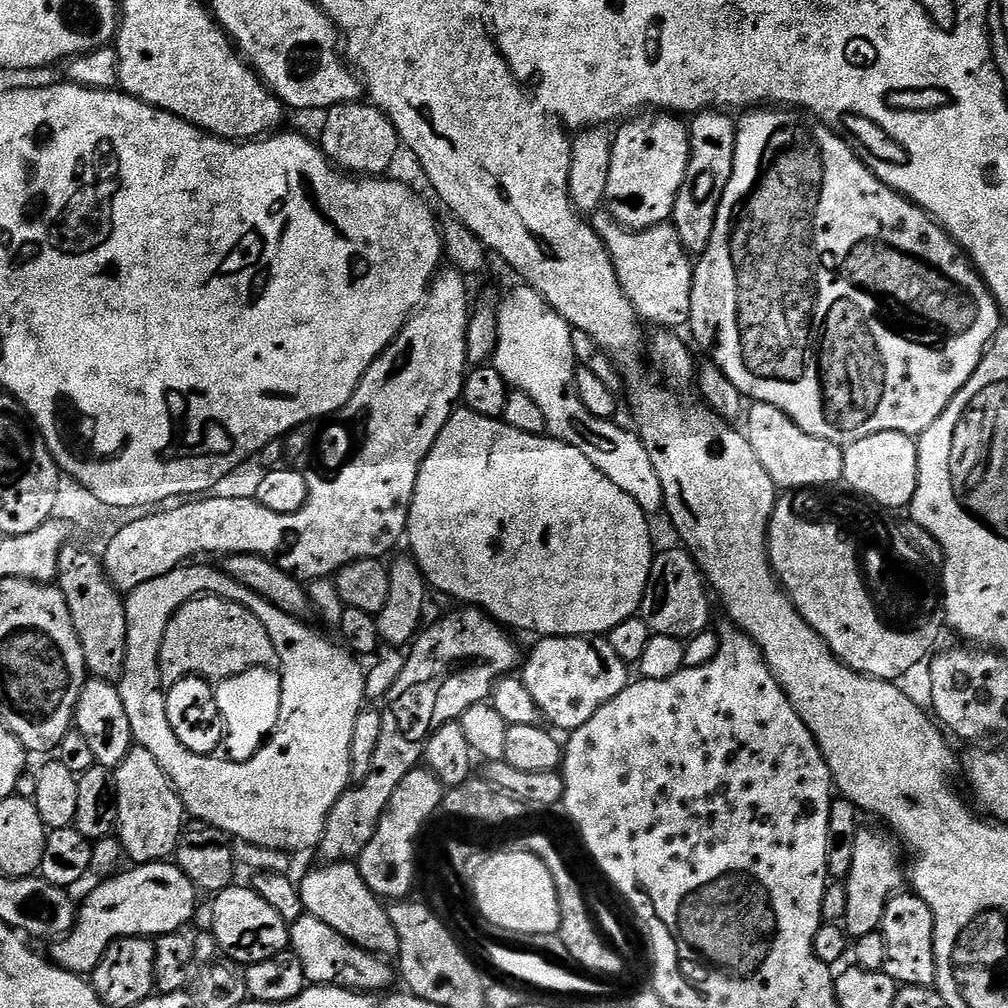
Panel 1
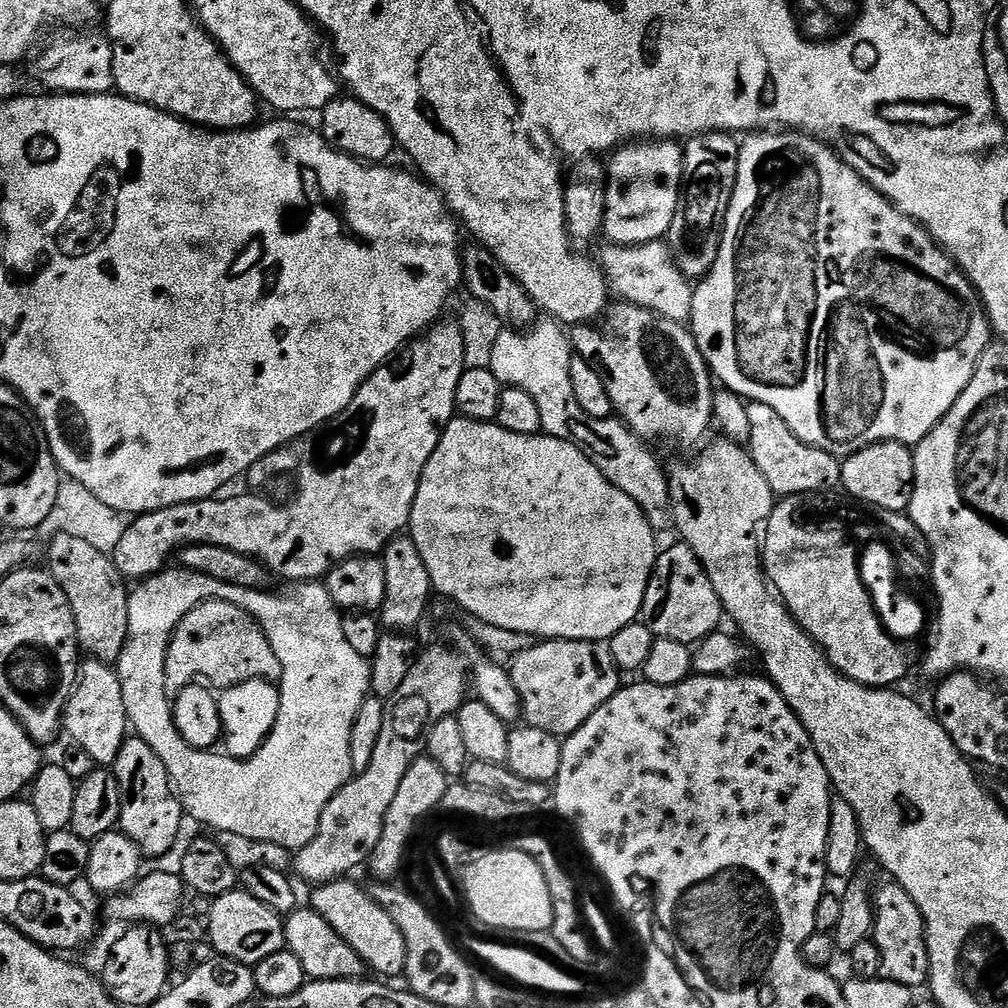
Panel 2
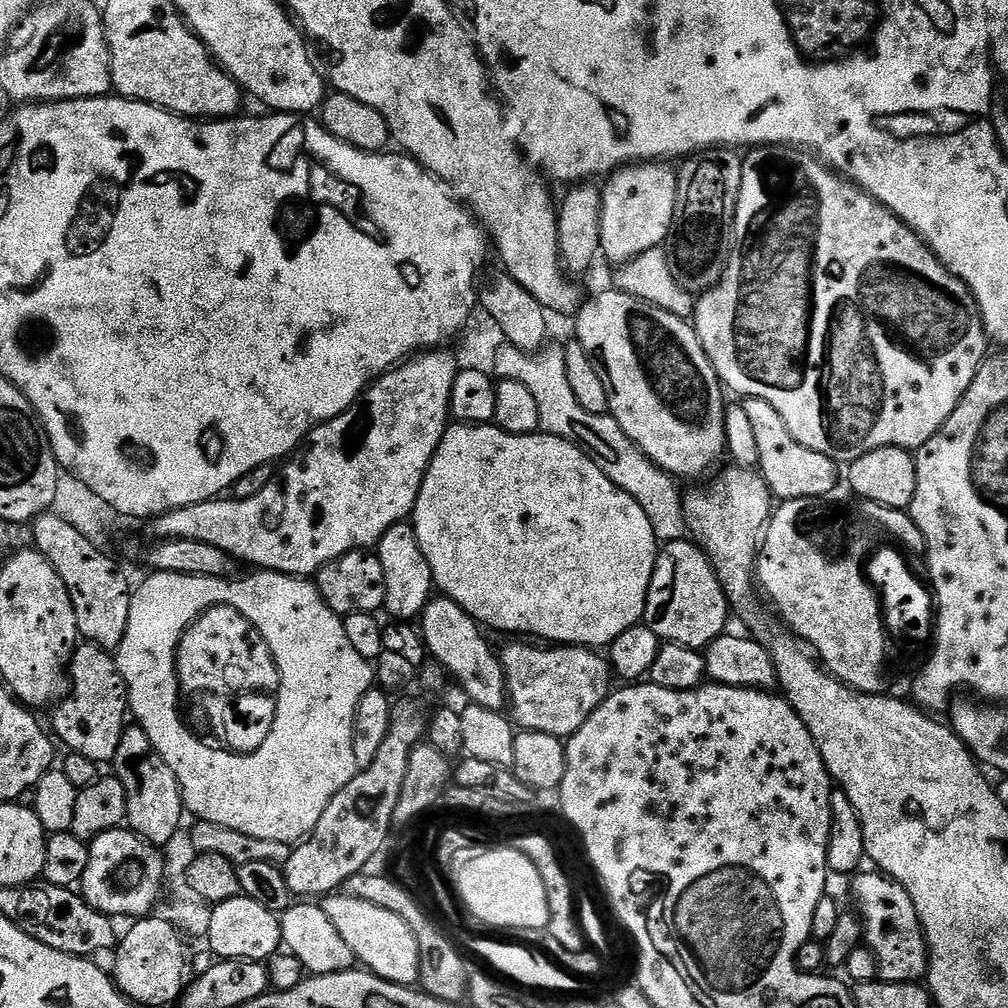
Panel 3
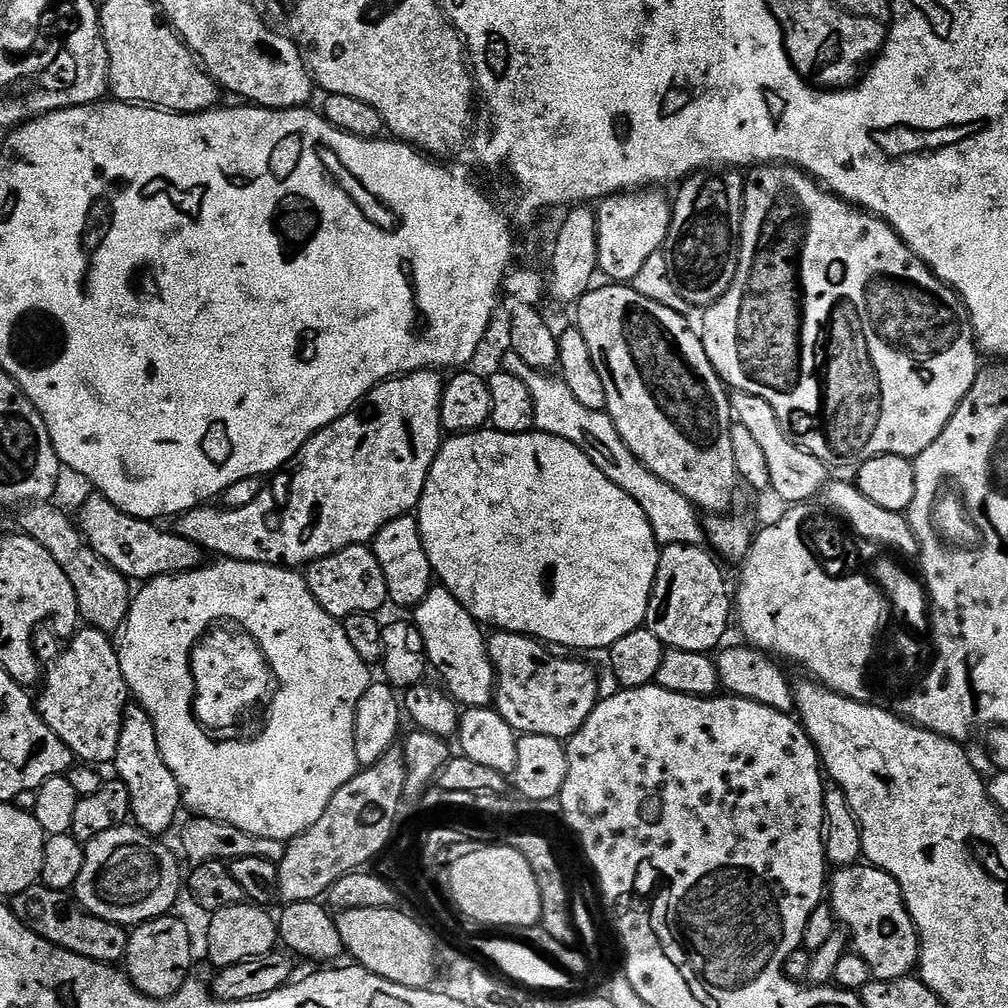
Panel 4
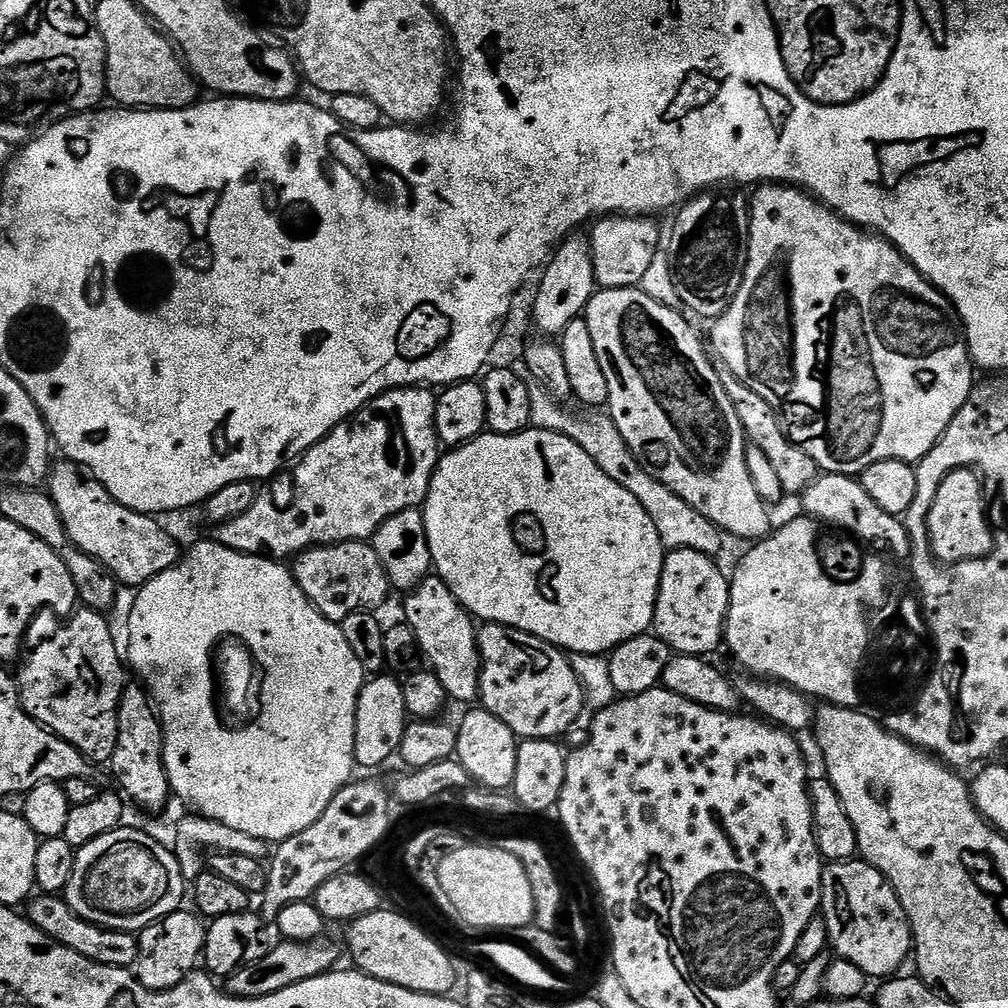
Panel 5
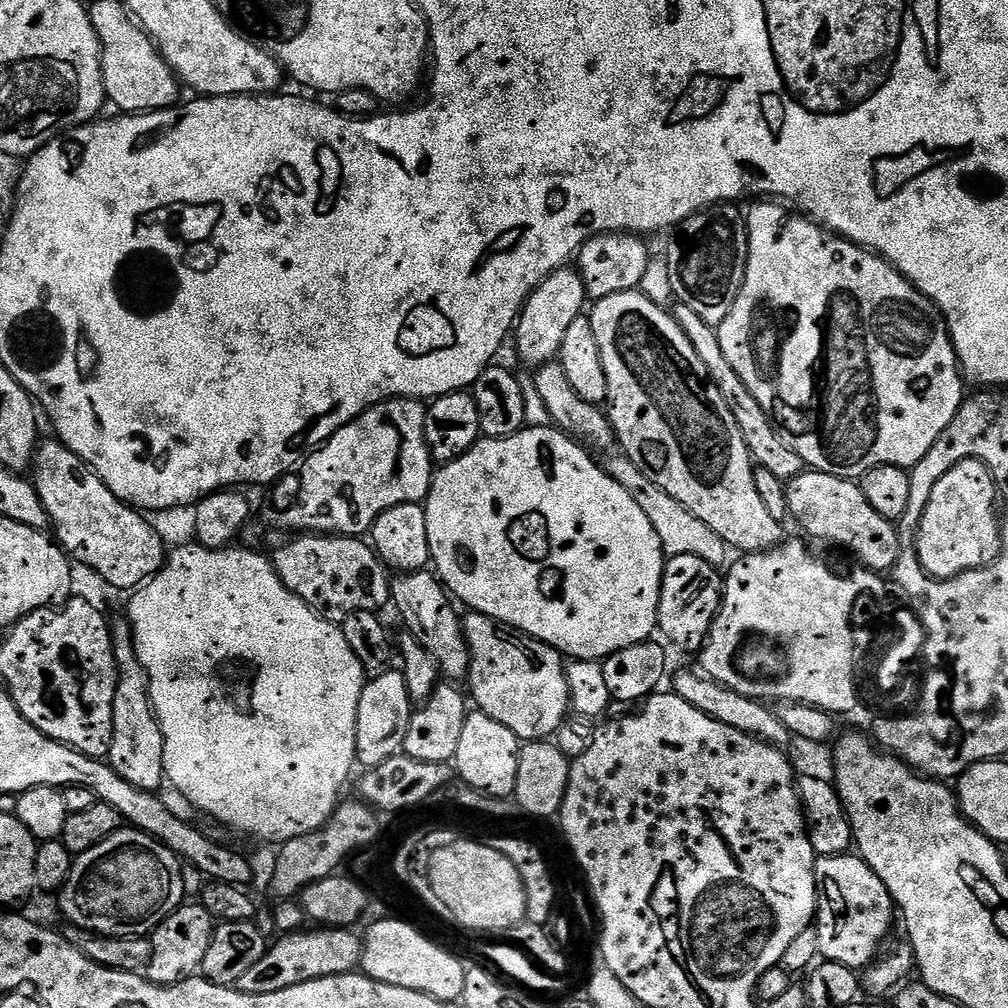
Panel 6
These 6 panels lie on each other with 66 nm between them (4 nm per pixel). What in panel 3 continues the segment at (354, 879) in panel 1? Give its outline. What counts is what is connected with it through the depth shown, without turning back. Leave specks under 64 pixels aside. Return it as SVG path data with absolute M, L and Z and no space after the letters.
M347 894L323 897L322 907L326 918L330 918L334 930L338 930L342 942L346 942L346 946L350 946L357 961L367 971L391 984L412 986L419 981L418 944L410 926L406 926L406 922L402 918L398 918L398 914L394 914L382 906L374 906L374 902L366 902L362 898Z

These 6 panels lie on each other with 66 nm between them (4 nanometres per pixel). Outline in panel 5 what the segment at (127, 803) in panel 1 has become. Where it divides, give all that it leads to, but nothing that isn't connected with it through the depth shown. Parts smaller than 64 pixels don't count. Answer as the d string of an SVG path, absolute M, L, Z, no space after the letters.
M125 687L118 706L118 746L110 761L110 769L116 775L119 791L129 801L148 812L163 813L168 799L173 795L172 783L164 769L164 731L156 715L151 696L143 687Z

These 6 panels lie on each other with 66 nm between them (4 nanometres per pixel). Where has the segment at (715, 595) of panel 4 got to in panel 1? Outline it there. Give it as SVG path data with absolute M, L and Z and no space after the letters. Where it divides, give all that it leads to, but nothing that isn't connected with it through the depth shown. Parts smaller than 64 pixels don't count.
M675 547L661 556L659 553L653 559L648 588L644 591L642 619L654 634L691 638L700 632L709 631L711 624L708 623L712 620L712 604L708 601L710 588L692 553L683 547Z

